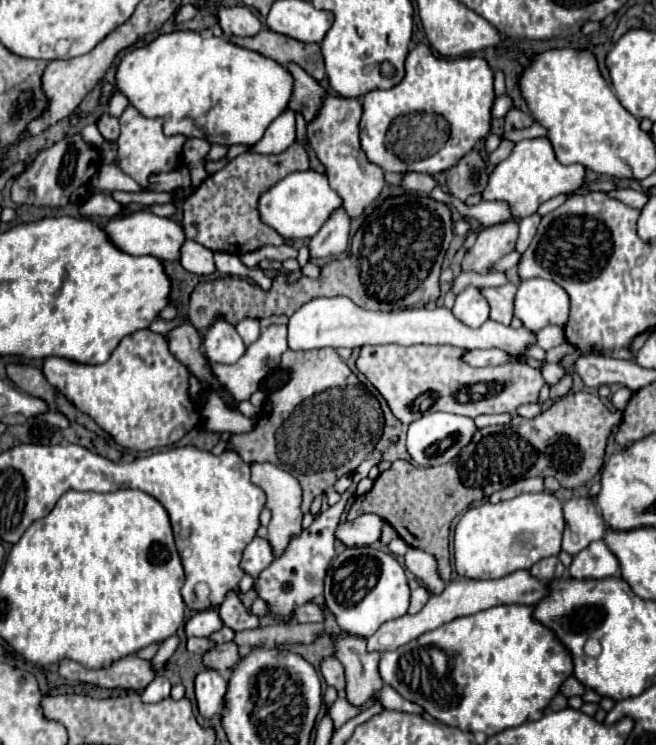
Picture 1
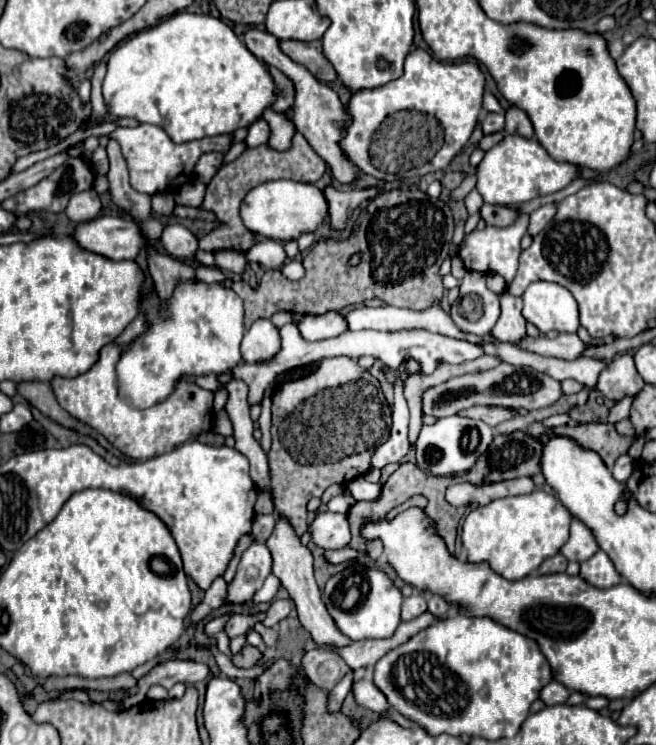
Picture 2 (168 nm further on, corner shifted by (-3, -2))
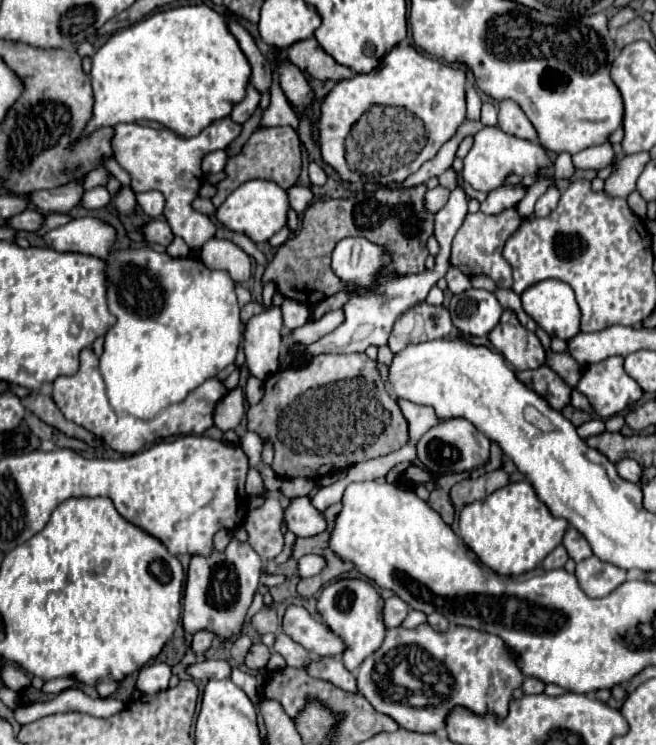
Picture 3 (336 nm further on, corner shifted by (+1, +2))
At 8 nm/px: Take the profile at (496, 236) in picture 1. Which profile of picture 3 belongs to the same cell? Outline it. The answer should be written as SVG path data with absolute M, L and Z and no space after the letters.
M505 209L499 215L485 215L481 211L467 215L463 225L453 237L453 249L451 249L451 265L461 269L467 277L473 275L487 275L495 281L497 287L509 289L513 279L511 279L511 267L509 263L501 257L505 241L511 237L511 233L521 225L521 217L517 209Z

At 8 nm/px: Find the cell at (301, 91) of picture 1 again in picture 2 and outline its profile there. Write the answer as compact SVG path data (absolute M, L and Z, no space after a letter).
M269 67L269 73L277 85L277 101L273 103L271 109L275 111L287 111L293 107L293 97L295 97L295 89L293 89L293 81L289 81L289 77L285 77L285 73L281 73L277 67Z

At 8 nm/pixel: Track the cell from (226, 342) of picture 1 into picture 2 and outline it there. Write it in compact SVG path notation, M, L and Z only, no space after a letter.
M179 283L167 309L161 307L161 301L155 295L149 301L143 301L143 309L149 319L149 329L129 345L129 351L117 363L119 391L125 399L131 401L133 407L147 409L163 401L173 391L175 383L185 375L225 373L237 363L241 363L239 343L243 339L243 301L233 289L221 287L219 283Z

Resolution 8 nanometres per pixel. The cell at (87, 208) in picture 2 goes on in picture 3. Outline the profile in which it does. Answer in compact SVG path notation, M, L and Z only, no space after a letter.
M69 183L49 191L29 193L29 201L43 213L69 213L81 199L83 187L79 183Z

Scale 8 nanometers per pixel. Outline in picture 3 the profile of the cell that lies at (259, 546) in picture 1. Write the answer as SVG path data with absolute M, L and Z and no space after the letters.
M231 539L223 551L213 549L209 557L201 557L199 553L191 555L183 597L183 629L189 635L197 631L211 631L215 635L213 643L221 645L225 641L235 639L245 623L247 609L251 607L253 593L259 587L261 575L261 557L251 549L247 541Z

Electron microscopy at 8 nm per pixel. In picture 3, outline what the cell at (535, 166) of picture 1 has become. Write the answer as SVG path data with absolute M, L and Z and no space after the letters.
M483 127L479 133L473 135L473 147L463 159L463 179L477 191L493 191L503 185L509 173L517 173L523 177L525 185L533 185L541 175L541 167L549 165L549 157L539 143L531 143L513 135L503 133L499 127Z

